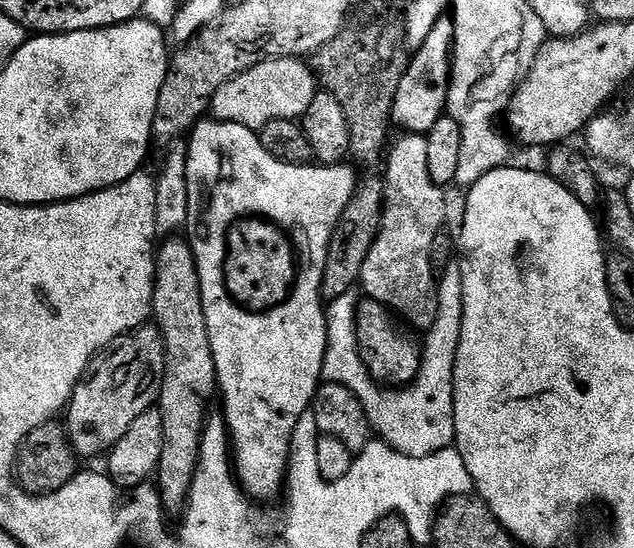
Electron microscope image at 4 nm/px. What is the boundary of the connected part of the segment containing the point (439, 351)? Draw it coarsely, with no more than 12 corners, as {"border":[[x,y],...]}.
{"border":[[356,291],[326,307],[325,382],[348,387],[370,427],[407,456],[455,442],[458,301],[442,305],[404,388],[368,374]]}

